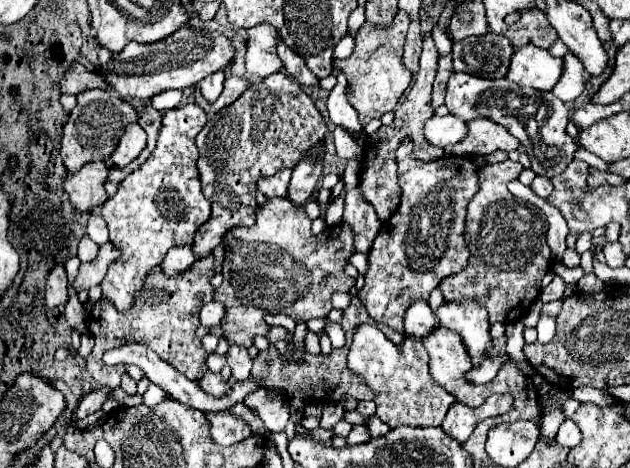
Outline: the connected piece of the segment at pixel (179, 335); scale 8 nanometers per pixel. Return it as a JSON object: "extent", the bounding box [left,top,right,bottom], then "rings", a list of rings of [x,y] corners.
{"extent":[85,257,215,387],"rings":[[[205,257],[201,261],[195,261],[189,271],[183,271],[175,277],[163,277],[161,269],[155,267],[147,279],[143,289],[137,293],[133,307],[127,313],[119,313],[109,301],[97,301],[95,309],[89,315],[89,331],[95,337],[95,347],[91,355],[85,359],[87,369],[93,375],[93,379],[107,387],[118,387],[121,377],[126,373],[126,366],[105,367],[101,361],[101,355],[107,349],[121,347],[123,343],[143,343],[149,349],[153,349],[161,359],[171,363],[179,373],[183,373],[187,379],[195,381],[207,365],[207,353],[201,345],[201,341],[195,337],[195,329],[199,327],[199,309],[203,303],[213,299],[215,289],[209,285],[209,279],[215,275],[213,269],[213,257]]]}

